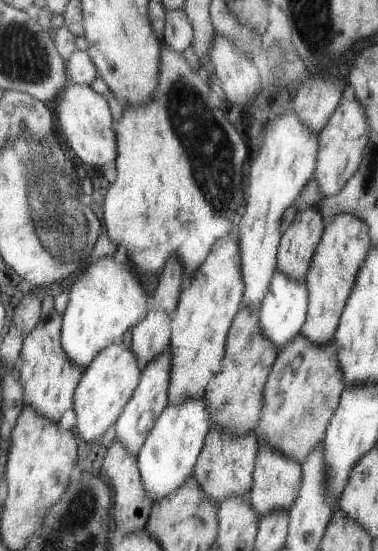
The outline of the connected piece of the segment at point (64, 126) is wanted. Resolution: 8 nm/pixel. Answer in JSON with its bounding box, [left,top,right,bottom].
[58,84,119,167]

